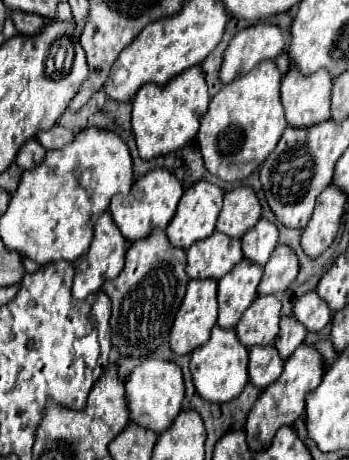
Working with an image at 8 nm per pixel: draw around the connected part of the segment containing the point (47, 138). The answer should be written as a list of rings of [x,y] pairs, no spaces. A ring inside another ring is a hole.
[[[59,125],[51,127],[49,131],[39,131],[39,133],[37,133],[37,141],[39,141],[47,151],[51,151],[51,149],[61,149],[61,147],[65,147],[71,139],[73,139],[73,133],[67,131],[65,127],[59,127]]]

